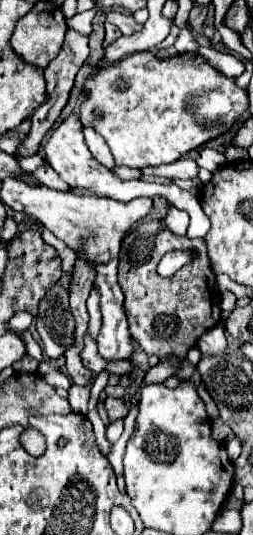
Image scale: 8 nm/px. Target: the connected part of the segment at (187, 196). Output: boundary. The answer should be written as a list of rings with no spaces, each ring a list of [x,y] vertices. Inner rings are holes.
[[[71,114],[53,134],[51,138],[47,140],[45,144],[45,154],[47,154],[47,162],[53,166],[53,170],[57,170],[57,174],[69,184],[69,186],[83,186],[83,188],[89,188],[89,192],[95,192],[97,196],[105,196],[105,198],[113,198],[113,200],[119,200],[119,202],[129,202],[137,196],[163,196],[171,206],[179,208],[179,210],[185,210],[189,216],[191,216],[191,222],[189,222],[189,228],[187,228],[187,236],[189,238],[203,238],[203,234],[211,228],[209,224],[209,218],[203,214],[201,206],[199,206],[199,200],[195,194],[187,192],[187,190],[181,190],[177,188],[175,184],[149,184],[149,182],[141,182],[141,180],[129,180],[129,182],[123,182],[115,176],[115,172],[111,168],[105,168],[103,164],[99,164],[95,160],[95,156],[89,152],[85,140],[83,140],[83,126],[79,122],[79,118],[75,114]]]

